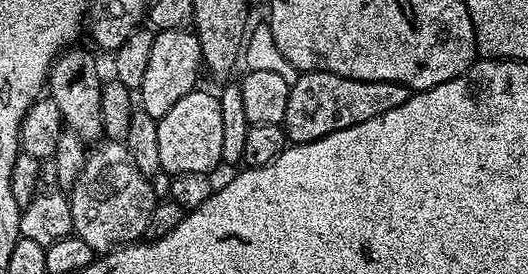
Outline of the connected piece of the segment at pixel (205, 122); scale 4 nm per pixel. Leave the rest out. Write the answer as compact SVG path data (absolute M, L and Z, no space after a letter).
M203 87L193 89L190 95L182 95L170 111L166 111L164 117L156 122L158 127L158 159L160 168L172 177L178 175L190 175L191 173L211 174L215 165L219 166L222 162L222 107L220 106L219 96L215 92L207 93Z

